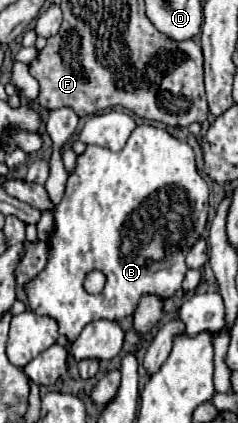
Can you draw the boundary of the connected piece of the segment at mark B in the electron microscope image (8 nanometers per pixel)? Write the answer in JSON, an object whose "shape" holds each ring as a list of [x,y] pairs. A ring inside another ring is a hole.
{"shape":[[[139,125],[127,139],[127,145],[115,153],[107,147],[89,145],[77,157],[73,173],[69,173],[65,195],[55,211],[55,231],[49,247],[47,267],[37,279],[25,285],[29,307],[57,321],[59,333],[75,341],[83,327],[97,319],[119,321],[133,315],[143,295],[169,299],[185,279],[185,257],[199,241],[209,213],[209,189],[195,165],[193,149],[171,137],[165,129],[153,125]],[[97,269],[107,277],[105,289],[99,295],[89,295],[83,289],[85,273]]]}

